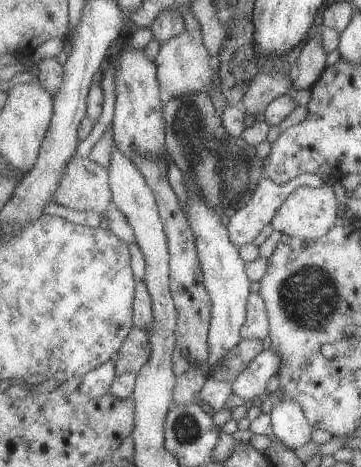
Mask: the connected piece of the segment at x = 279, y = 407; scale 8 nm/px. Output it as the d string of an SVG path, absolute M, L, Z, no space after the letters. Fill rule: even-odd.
M277 400L271 410L273 434L289 448L295 449L312 441L314 428L308 421L302 404L296 400Z

